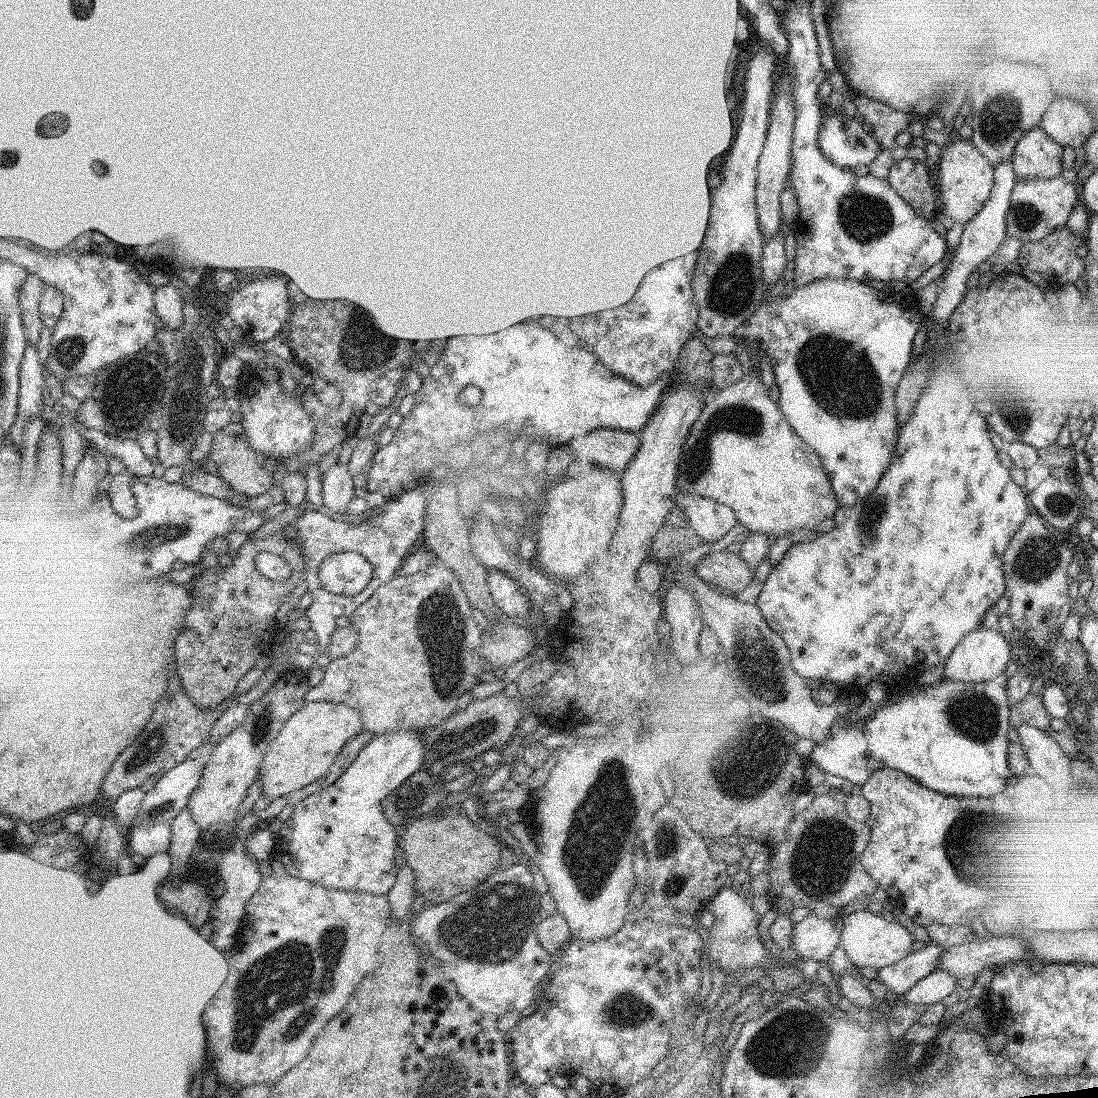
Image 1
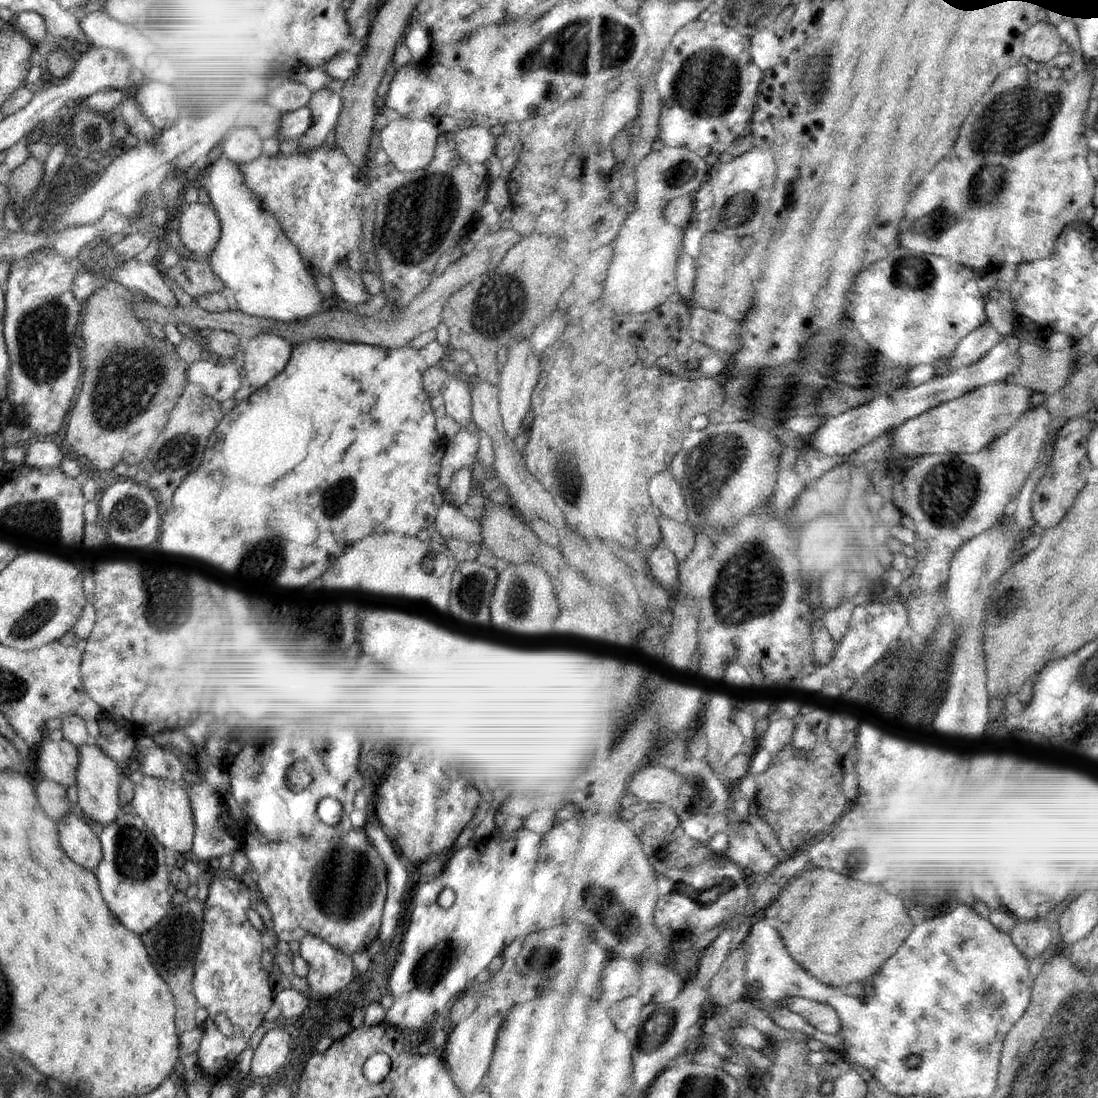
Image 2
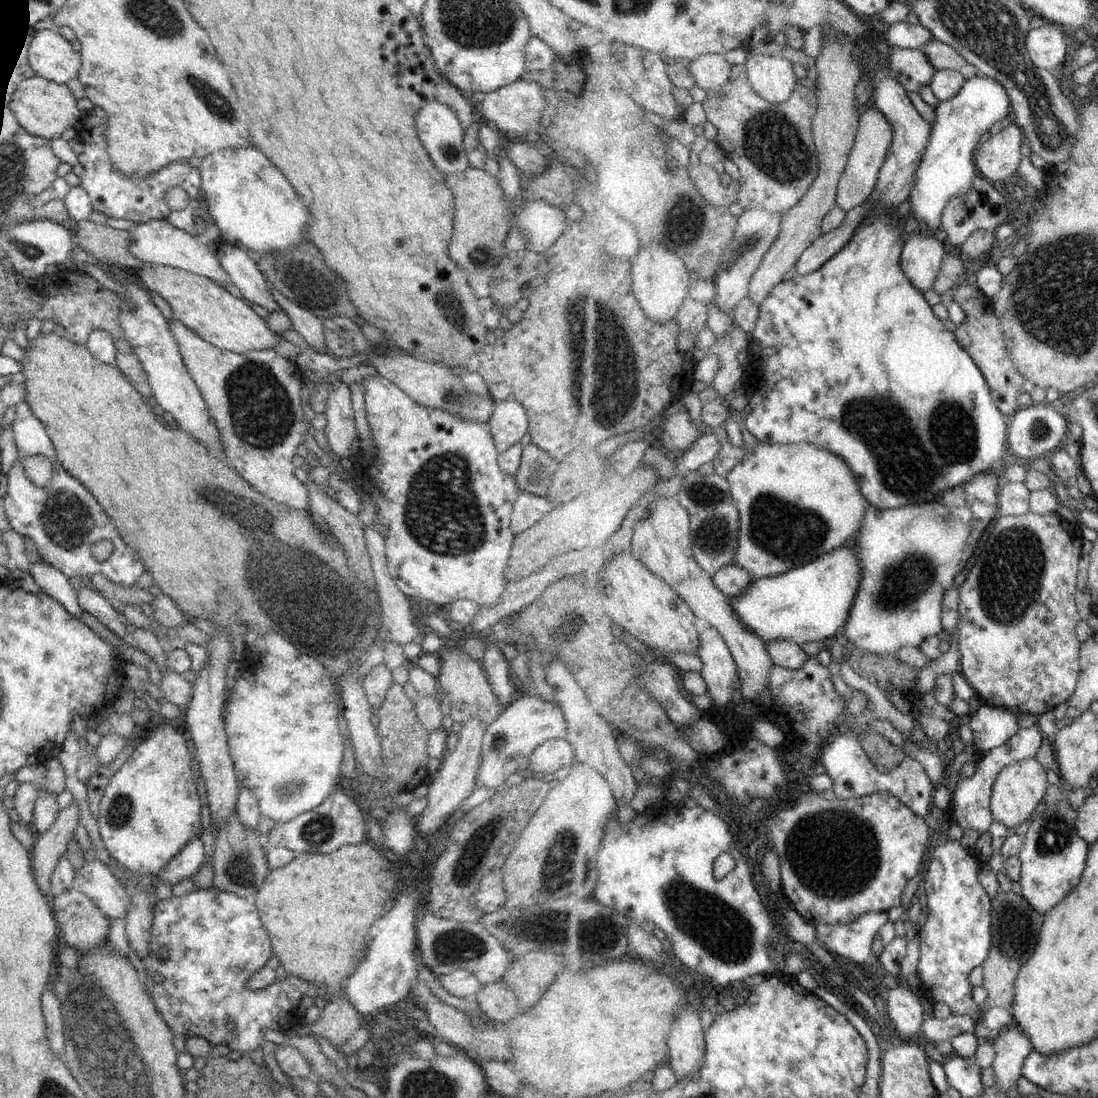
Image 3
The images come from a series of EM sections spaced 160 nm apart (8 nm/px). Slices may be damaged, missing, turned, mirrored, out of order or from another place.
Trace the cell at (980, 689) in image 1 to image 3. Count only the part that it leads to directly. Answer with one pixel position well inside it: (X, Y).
(947, 166)

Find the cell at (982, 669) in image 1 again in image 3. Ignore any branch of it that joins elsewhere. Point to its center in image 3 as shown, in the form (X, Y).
(922, 254)

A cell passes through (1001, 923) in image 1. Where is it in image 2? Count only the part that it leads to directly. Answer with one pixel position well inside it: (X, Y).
(243, 145)

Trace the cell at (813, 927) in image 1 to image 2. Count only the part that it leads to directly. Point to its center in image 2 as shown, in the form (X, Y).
(474, 145)

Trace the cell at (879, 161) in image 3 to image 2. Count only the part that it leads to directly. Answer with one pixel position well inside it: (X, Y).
(348, 288)

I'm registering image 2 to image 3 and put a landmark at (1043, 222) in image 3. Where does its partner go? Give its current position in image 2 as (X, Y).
(145, 289)

